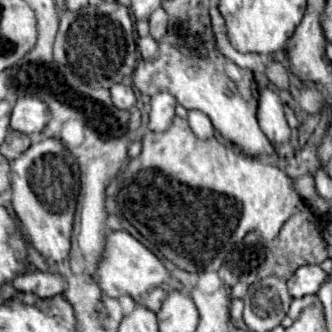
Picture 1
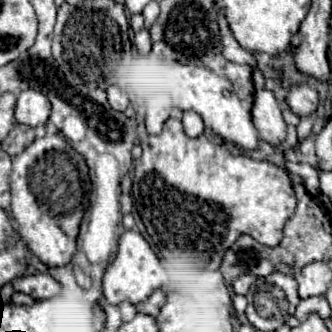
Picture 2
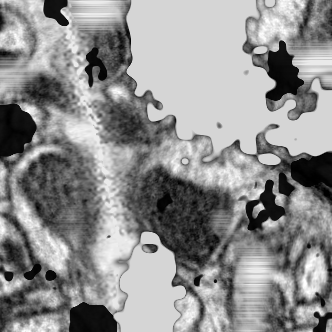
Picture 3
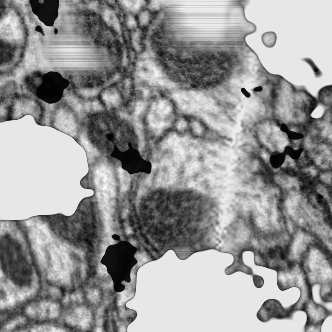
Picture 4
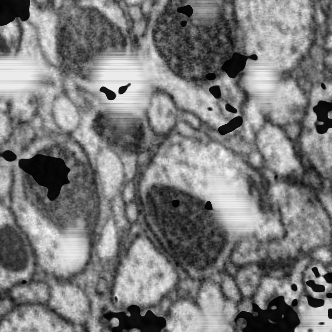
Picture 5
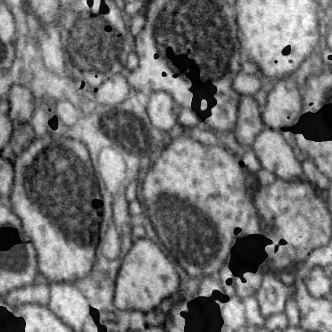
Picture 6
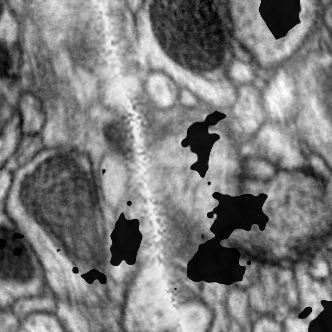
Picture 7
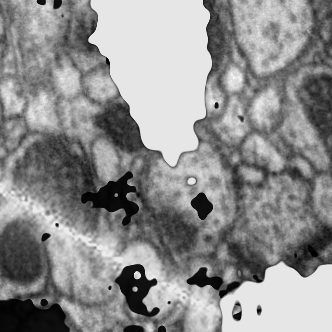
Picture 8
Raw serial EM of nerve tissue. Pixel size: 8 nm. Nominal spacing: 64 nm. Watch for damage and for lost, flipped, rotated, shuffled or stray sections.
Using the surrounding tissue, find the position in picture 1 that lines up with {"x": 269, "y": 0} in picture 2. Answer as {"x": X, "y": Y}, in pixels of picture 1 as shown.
{"x": 266, "y": 3}

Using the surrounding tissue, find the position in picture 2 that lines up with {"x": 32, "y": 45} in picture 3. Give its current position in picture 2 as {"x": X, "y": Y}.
{"x": 35, "y": 28}

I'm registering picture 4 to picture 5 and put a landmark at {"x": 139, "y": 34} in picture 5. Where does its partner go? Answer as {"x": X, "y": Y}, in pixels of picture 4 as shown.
{"x": 134, "y": 41}

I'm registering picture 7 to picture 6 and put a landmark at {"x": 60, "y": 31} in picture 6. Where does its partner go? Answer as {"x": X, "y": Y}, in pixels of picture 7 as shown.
{"x": 67, "y": 30}

